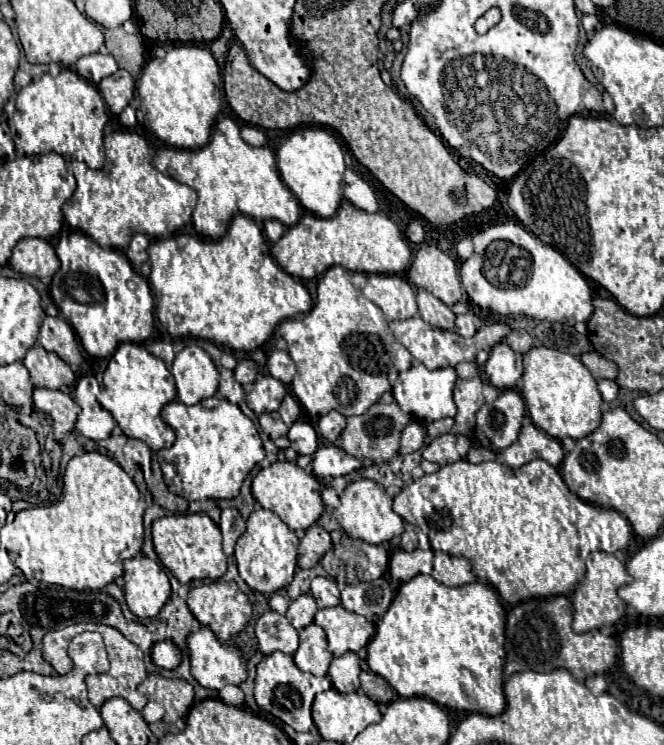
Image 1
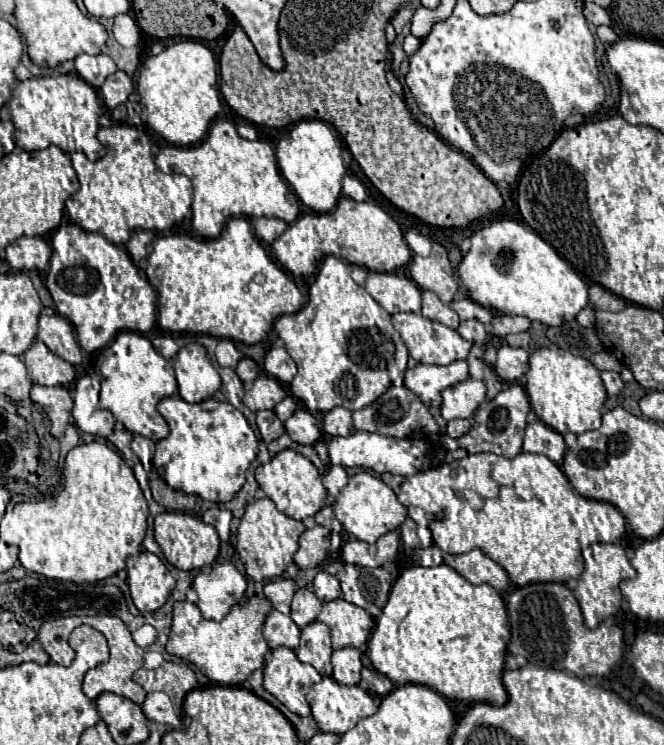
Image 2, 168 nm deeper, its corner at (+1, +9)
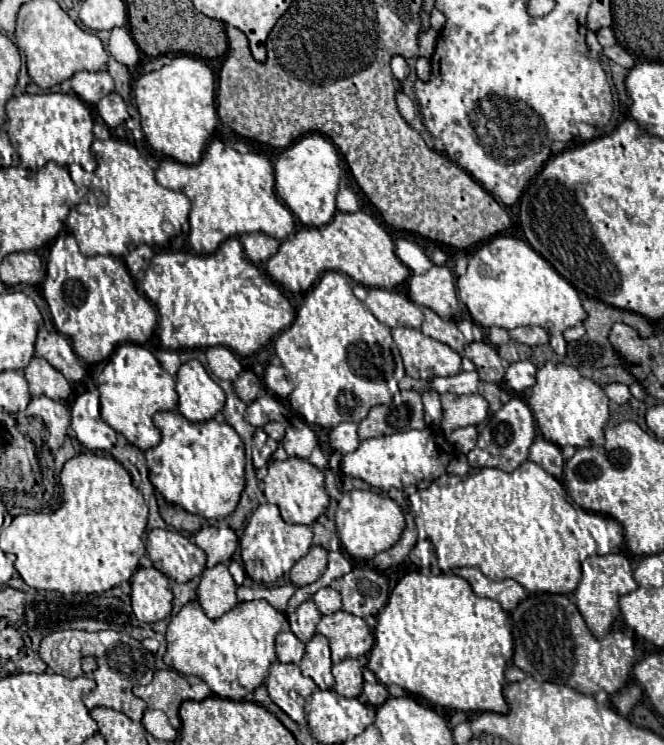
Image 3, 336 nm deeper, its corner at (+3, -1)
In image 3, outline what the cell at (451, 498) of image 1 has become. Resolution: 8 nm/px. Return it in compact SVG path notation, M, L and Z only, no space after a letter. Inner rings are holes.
M531 460L523 462L515 472L479 468L469 470L467 476L441 476L429 488L415 490L409 504L416 526L423 525L429 542L435 546L441 571L479 568L491 580L513 578L529 592L573 592L581 580L583 560L595 554L619 552L623 542L623 528L617 520L571 504L565 488Z

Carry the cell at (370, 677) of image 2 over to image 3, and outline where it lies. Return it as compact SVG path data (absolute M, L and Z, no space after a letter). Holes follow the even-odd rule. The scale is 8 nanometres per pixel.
M375 682L375 684L365 684L363 696L365 696L367 704L371 704L371 706L381 706L381 704L389 698L387 688L385 688L383 684L379 684L379 682Z

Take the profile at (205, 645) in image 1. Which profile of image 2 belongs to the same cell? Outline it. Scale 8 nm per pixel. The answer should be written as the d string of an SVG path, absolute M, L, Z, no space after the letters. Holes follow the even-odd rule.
M255 596L243 606L235 604L221 622L215 622L215 620L205 620L197 604L187 600L175 602L167 652L195 664L215 684L223 684L223 686L241 684L265 662L265 654L269 646L263 640L261 630L269 610L271 610L271 602L267 598Z

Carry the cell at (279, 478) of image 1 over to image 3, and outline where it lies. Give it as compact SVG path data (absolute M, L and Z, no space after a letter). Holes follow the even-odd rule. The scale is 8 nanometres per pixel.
M287 458L287 460L273 460L267 468L267 476L263 478L265 496L271 504L281 510L281 516L289 524L305 524L311 526L319 516L325 514L329 506L329 494L325 490L325 476L319 468L309 464L303 458Z

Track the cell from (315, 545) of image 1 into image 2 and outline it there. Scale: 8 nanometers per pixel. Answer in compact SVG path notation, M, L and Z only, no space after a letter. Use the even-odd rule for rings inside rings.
M323 526L307 528L299 536L299 550L295 552L295 564L299 568L317 568L325 562L329 554L329 530Z

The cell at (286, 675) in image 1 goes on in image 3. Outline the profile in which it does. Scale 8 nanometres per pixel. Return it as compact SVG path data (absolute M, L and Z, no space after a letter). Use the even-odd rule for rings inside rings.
M275 662L269 666L269 678L265 682L271 700L295 722L305 722L305 700L317 690L315 682L301 674L299 666Z

